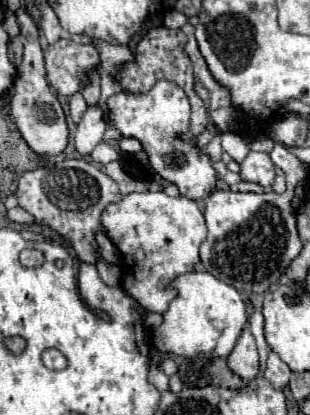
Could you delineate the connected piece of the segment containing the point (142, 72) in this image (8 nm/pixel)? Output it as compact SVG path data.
M152 28L138 44L136 48L136 60L126 64L120 70L120 84L126 92L148 92L158 80L172 80L176 82L180 88L184 88L190 96L192 102L192 126L188 132L188 138L196 138L204 132L208 116L204 112L202 100L196 96L194 92L194 74L192 74L192 64L190 58L184 54L184 44L186 44L186 36L182 30L170 30L170 28Z

